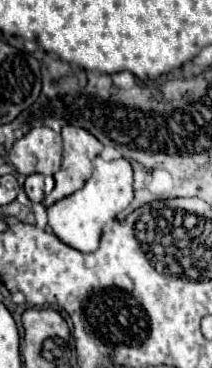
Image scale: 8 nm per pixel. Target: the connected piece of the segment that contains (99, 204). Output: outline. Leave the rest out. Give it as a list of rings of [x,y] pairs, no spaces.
[[[97,157],[93,161],[93,175],[91,179],[75,193],[55,201],[49,207],[49,227],[53,233],[67,243],[73,249],[79,249],[83,253],[91,253],[99,247],[99,237],[103,225],[113,219],[119,211],[129,207],[133,201],[133,169],[127,159],[113,159],[105,161]]]

